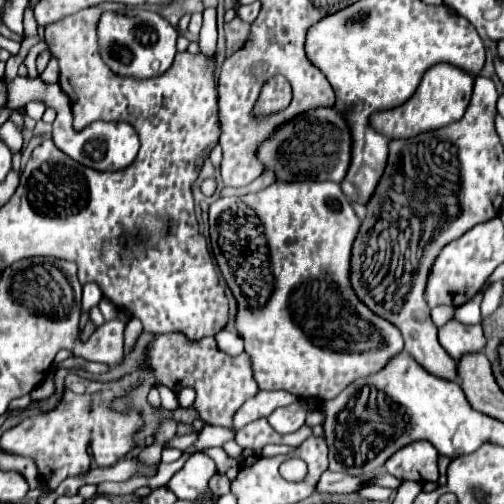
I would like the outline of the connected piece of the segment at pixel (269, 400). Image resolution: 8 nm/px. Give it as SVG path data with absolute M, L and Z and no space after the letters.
M260 391L260 395L248 399L236 413L234 413L234 425L246 425L250 421L256 421L258 417L268 417L274 409L286 407L296 403L298 397L290 395L286 391Z

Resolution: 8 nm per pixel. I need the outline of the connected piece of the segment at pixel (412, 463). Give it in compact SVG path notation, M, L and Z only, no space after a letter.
M410 443L386 461L386 471L402 481L438 481L438 451L430 443Z

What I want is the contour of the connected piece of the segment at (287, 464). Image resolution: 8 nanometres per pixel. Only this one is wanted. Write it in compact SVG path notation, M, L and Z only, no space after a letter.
M292 457L280 465L280 475L288 481L302 481L306 477L306 463Z

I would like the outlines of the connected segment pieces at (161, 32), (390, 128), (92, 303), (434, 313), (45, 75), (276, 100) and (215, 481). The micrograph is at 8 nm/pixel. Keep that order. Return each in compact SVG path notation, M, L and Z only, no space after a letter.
M132 7L126 11L104 11L98 21L98 45L102 61L122 77L146 79L162 75L174 61L178 31L158 13Z
M444 63L434 65L424 73L418 91L402 107L372 113L370 125L390 141L392 139L410 139L414 135L450 125L464 115L464 111L470 103L472 85L474 85L474 77L470 77L466 71L456 69L452 65L444 65Z
M92 283L84 285L82 309L84 309L84 311L90 311L90 309L92 309L92 307L96 307L100 301L102 301L102 293L100 293L100 289L96 287L96 283L94 283L94 285L92 285Z
M439 305L431 310L431 318L439 329L445 325L454 315L455 308L446 305Z
M51 56L51 59L44 70L40 75L41 79L48 83L56 83L59 79L59 66L57 59L54 56Z
M276 75L264 85L254 111L256 113L274 113L278 109L284 109L290 103L290 99L292 99L290 83L282 75Z
M216 473L209 481L209 488L214 496L222 496L230 492L230 480L219 473Z

